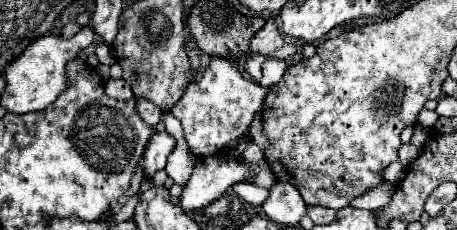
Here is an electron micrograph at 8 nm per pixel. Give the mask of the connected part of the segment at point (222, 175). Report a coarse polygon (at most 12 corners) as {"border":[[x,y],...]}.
{"border":[[233,156],[199,158],[179,196],[197,212],[245,180]]}

